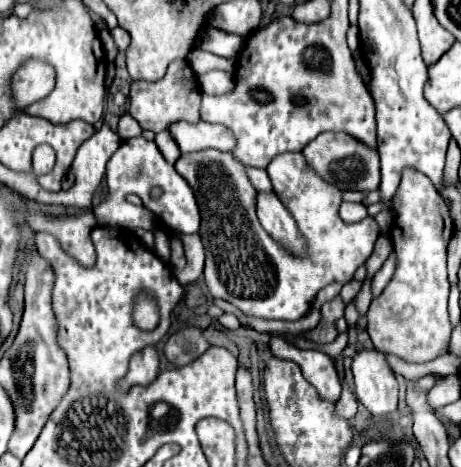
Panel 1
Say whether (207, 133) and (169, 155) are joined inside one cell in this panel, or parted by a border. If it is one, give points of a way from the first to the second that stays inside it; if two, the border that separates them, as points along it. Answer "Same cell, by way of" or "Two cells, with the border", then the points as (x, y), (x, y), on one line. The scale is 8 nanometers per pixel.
Two cells, with the border (169, 130), (169, 132), (172, 134), (173, 140), (176, 141), (176, 143), (178, 144), (181, 154)

